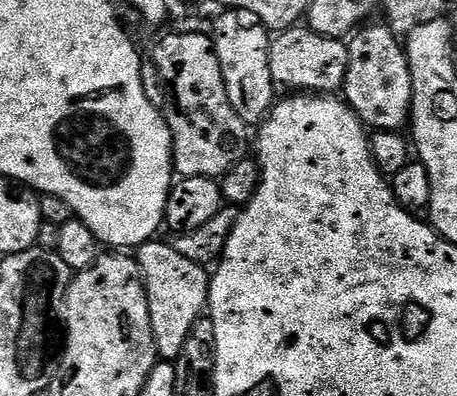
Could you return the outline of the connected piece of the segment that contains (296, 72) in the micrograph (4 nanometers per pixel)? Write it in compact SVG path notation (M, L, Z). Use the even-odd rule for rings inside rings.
M299 24L288 30L279 30L271 37L268 52L268 68L272 68L272 80L275 87L286 89L286 92L303 94L337 95L343 89L348 75L349 45L343 39L320 36L320 32L310 29L309 25Z

